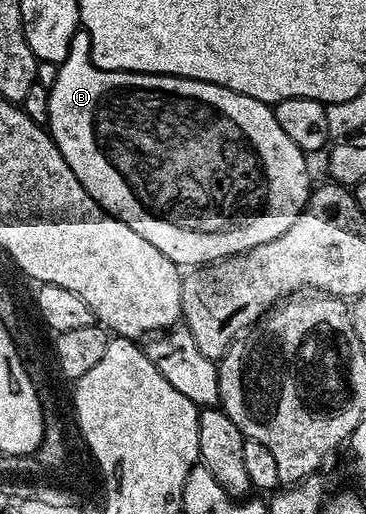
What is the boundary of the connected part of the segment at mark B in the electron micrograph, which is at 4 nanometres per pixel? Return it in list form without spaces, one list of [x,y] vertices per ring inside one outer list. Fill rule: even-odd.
[[[72,48],[65,60],[58,62],[55,82],[49,85],[49,119],[45,126],[52,139],[57,143],[65,163],[73,167],[73,175],[89,191],[89,195],[98,205],[121,223],[133,227],[141,239],[153,243],[161,255],[165,255],[173,264],[180,267],[198,267],[222,257],[232,257],[238,253],[247,253],[269,239],[277,239],[293,227],[297,215],[307,205],[307,199],[313,192],[311,177],[307,174],[308,154],[281,131],[277,123],[274,108],[268,102],[258,101],[249,95],[241,95],[232,89],[214,85],[208,81],[194,81],[188,77],[166,77],[163,73],[122,73],[98,69],[91,62],[90,52],[86,48]]]

